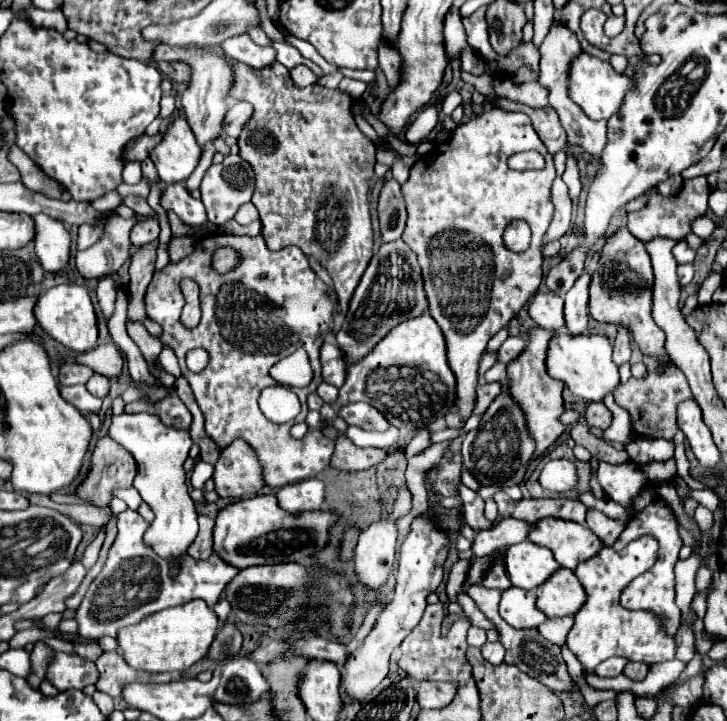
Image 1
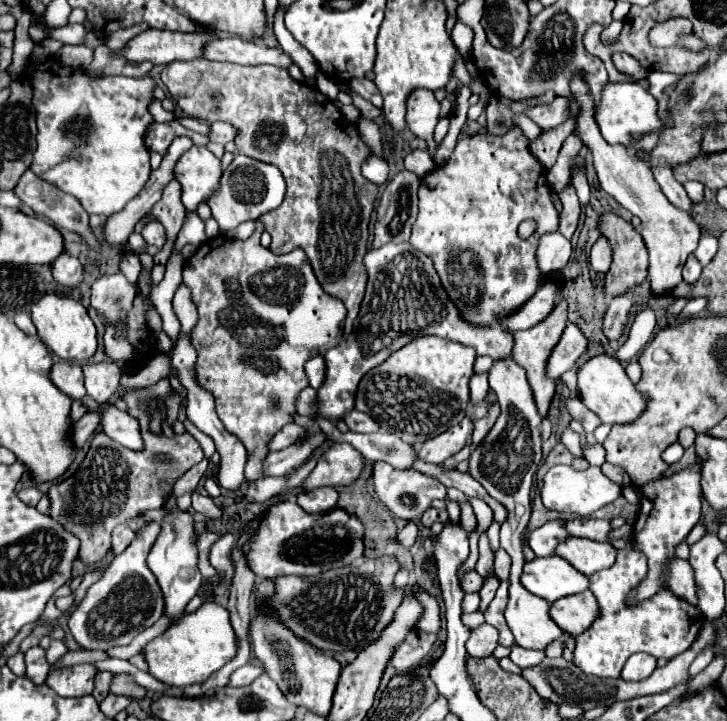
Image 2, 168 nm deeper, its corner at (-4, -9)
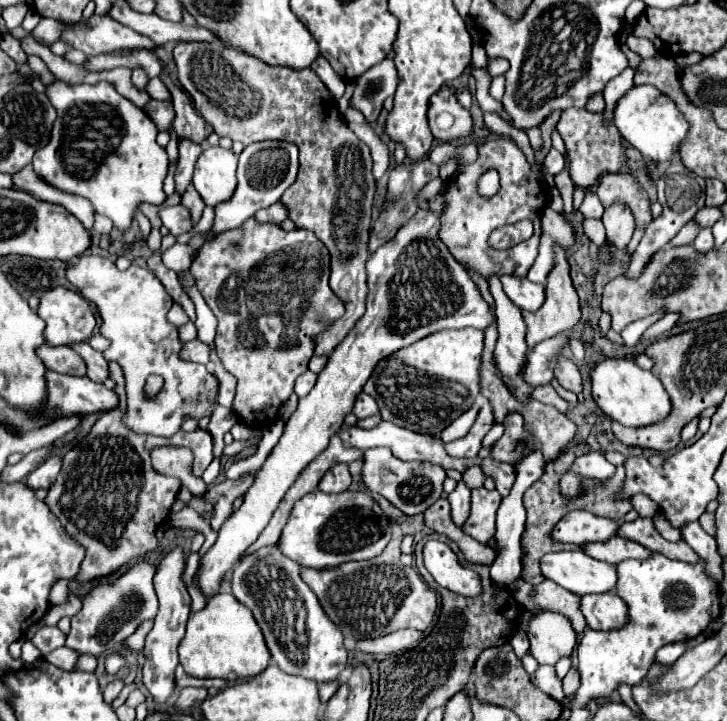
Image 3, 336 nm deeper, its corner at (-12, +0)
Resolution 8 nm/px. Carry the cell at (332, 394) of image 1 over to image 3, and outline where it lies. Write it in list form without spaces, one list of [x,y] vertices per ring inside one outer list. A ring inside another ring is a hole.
[[[306,371],[304,375],[300,375],[298,379],[296,379],[296,387],[294,387],[294,391],[296,391],[296,395],[298,397],[304,397],[312,387],[314,387],[314,383],[316,383],[316,373],[312,373],[312,371]]]

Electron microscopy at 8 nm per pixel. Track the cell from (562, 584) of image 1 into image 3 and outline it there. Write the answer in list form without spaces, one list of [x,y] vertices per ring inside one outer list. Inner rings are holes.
[[[606,591],[604,595],[584,595],[580,599],[580,611],[590,629],[616,629],[628,619],[628,607],[614,591]]]

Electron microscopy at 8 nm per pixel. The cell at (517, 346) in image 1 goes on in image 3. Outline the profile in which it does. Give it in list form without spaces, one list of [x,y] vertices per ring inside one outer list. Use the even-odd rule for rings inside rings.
[[[424,207],[424,209],[418,211],[416,217],[412,217],[412,221],[408,221],[408,223],[404,223],[400,227],[400,231],[394,235],[394,239],[384,243],[380,249],[376,249],[368,257],[368,263],[366,263],[366,273],[368,273],[366,313],[358,319],[358,323],[350,331],[350,335],[342,343],[338,343],[334,347],[334,351],[328,355],[328,363],[322,369],[322,373],[318,375],[318,381],[316,381],[314,389],[306,397],[300,397],[298,409],[286,421],[286,427],[284,427],[284,433],[282,433],[280,441],[276,443],[276,447],[272,449],[270,457],[266,459],[266,463],[258,471],[252,487],[246,491],[242,507],[236,509],[230,515],[230,519],[222,525],[222,529],[218,531],[216,543],[204,555],[202,573],[200,573],[200,587],[206,593],[206,597],[220,589],[220,583],[222,583],[226,571],[238,561],[242,551],[250,543],[256,541],[256,537],[266,527],[268,519],[272,517],[272,511],[278,507],[280,499],[290,489],[290,485],[296,481],[300,471],[312,459],[316,459],[320,455],[320,451],[324,451],[324,447],[328,447],[330,437],[344,425],[344,417],[348,413],[352,413],[356,395],[364,389],[364,383],[368,381],[368,377],[372,375],[372,371],[374,371],[374,367],[376,367],[376,363],[380,359],[392,355],[394,351],[398,351],[402,347],[412,345],[414,341],[418,341],[418,339],[422,339],[422,337],[426,337],[426,335],[430,335],[434,331],[462,329],[462,327],[472,327],[472,329],[484,331],[486,327],[494,325],[496,317],[494,317],[490,305],[486,303],[486,299],[482,297],[482,293],[478,291],[478,287],[470,279],[470,275],[464,271],[464,267],[460,267],[460,263],[456,263],[456,259],[452,259],[450,251],[438,239],[438,227],[440,227],[438,215],[434,211],[430,211],[428,207]]]

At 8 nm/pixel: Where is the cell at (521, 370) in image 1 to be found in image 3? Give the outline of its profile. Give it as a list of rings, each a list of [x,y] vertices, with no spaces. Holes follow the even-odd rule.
[[[556,249],[556,265],[552,269],[552,273],[548,275],[548,283],[546,283],[546,301],[540,307],[540,311],[532,313],[532,315],[524,315],[526,321],[526,343],[532,349],[534,345],[538,345],[544,339],[550,339],[552,335],[564,331],[564,329],[572,329],[578,321],[580,321],[580,303],[578,303],[578,293],[572,285],[570,279],[570,265],[566,261],[566,255],[562,249]]]

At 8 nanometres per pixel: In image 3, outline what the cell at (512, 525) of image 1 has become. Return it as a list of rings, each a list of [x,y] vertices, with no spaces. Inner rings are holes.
[[[570,511],[552,529],[552,539],[558,543],[570,543],[570,545],[606,541],[616,533],[618,525],[620,525],[618,521],[596,517],[588,511]]]

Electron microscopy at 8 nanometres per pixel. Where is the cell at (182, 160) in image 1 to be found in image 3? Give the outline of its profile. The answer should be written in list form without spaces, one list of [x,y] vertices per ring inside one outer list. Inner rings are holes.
[[[210,147],[202,151],[194,169],[194,187],[206,205],[216,207],[230,199],[236,189],[238,157],[230,149]]]

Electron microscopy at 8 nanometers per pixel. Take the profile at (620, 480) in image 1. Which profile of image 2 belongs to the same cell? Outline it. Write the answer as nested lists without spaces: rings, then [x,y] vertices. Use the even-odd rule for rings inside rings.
[[[554,466],[544,476],[542,486],[542,502],[548,510],[564,512],[564,514],[576,514],[576,516],[590,516],[598,508],[610,504],[620,496],[622,488],[614,484],[610,478],[606,478],[600,468],[588,468],[584,472],[574,470],[572,466]]]

